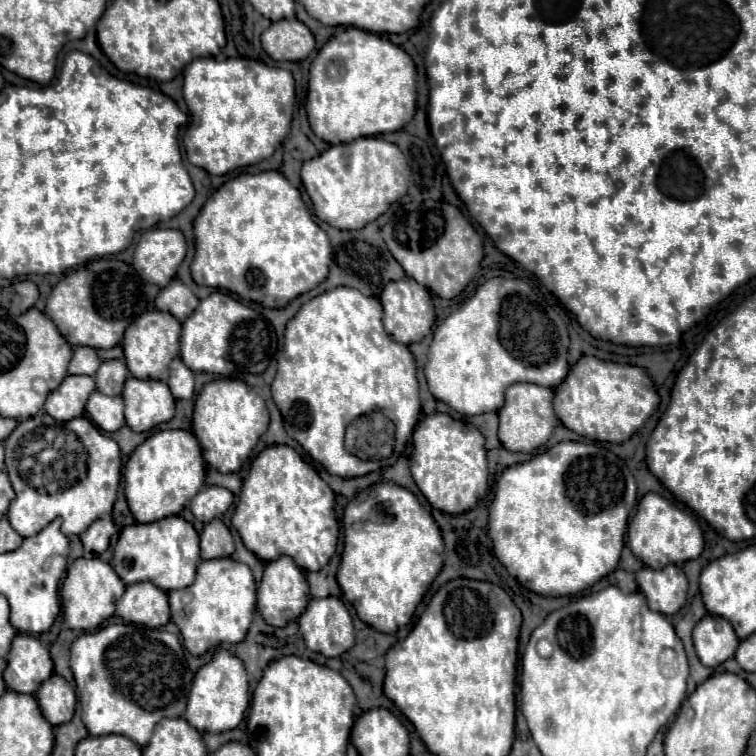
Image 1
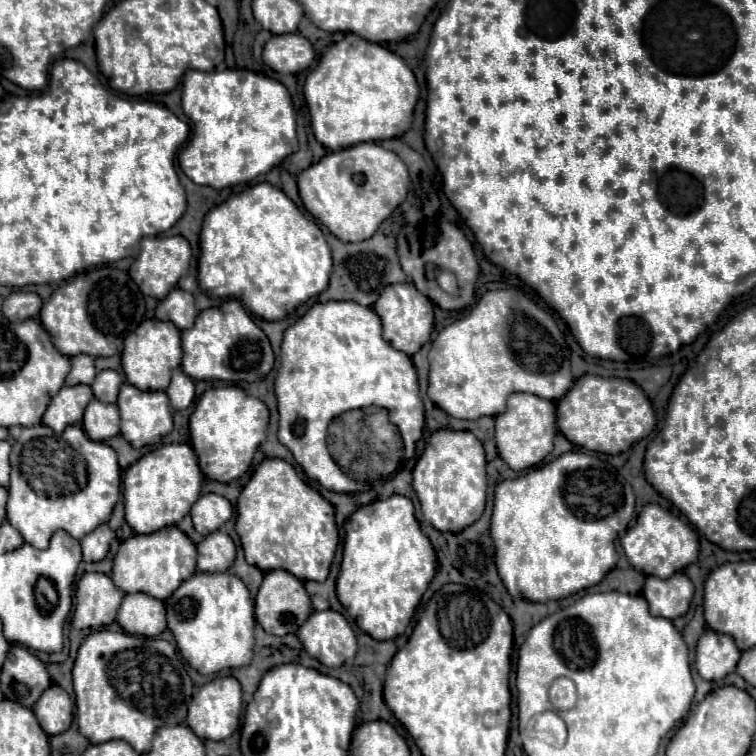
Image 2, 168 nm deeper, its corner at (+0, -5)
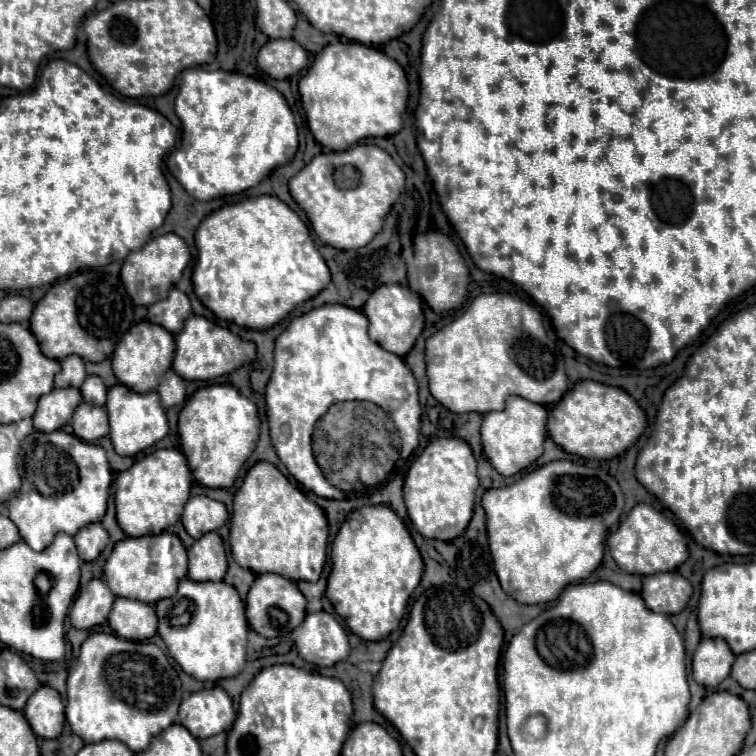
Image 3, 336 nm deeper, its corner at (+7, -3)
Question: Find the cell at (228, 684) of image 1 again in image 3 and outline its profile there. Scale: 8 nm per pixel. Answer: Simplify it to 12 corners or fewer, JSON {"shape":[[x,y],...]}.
{"shape":[[214,686],[184,698],[176,722],[194,738],[230,730],[236,712]]}

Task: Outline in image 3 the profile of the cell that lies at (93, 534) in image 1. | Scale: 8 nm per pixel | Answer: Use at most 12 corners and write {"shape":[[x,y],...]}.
{"shape":[[100,522],[82,528],[74,536],[78,556],[96,560],[108,544]]}

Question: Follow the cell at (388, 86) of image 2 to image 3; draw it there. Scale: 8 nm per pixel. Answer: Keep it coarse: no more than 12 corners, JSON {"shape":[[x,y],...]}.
{"shape":[[328,44],[300,78],[308,126],[346,150],[402,128],[402,66]]}

